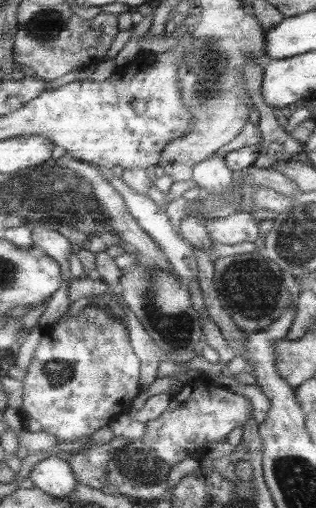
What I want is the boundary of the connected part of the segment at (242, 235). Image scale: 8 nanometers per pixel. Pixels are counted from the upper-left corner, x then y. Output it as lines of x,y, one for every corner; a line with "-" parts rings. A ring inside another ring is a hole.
231,211
227,219
207,218
205,228
212,242
234,245
242,241
254,243
257,223
249,213

